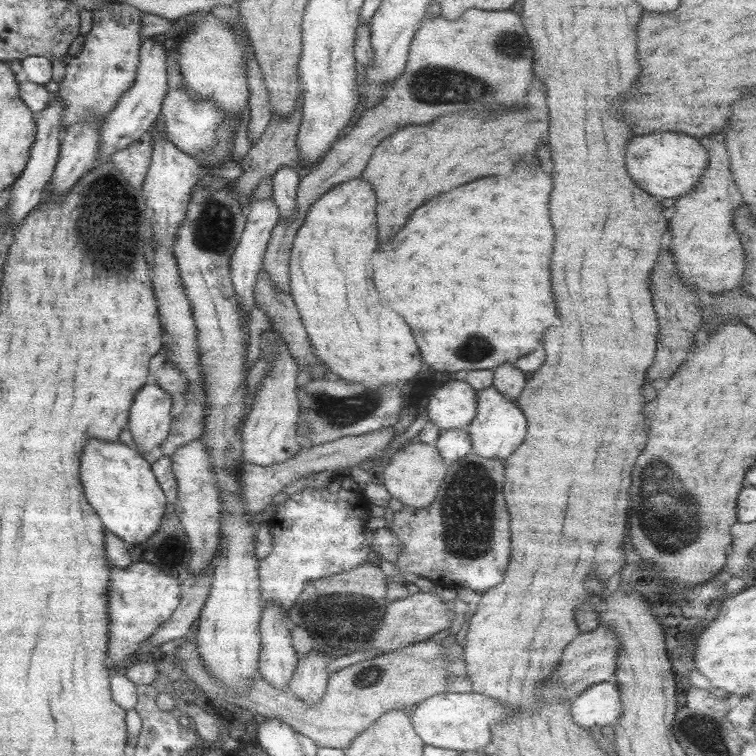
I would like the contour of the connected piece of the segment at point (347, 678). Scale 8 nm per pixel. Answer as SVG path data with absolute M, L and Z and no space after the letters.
M191 636L189 642L185 642L177 652L179 662L189 676L191 686L205 696L205 698L219 698L225 706L231 708L243 708L253 714L261 714L267 720L275 718L287 726L291 726L295 732L311 738L315 746L319 748L335 748L335 750L347 750L351 742L367 730L373 722L379 720L389 710L405 710L405 714L413 714L415 706L429 698L431 694L445 692L445 678L449 676L467 676L463 668L463 646L451 644L449 650L431 638L425 642L417 642L413 646L399 648L395 652L381 654L377 658L351 664L347 668L341 668L337 672L329 672L327 690L319 702L319 706L305 706L301 700L291 696L289 692L277 690L271 684L267 684L259 674L253 678L249 686L247 698L233 698L221 684L207 672L207 668L201 664L195 636Z

